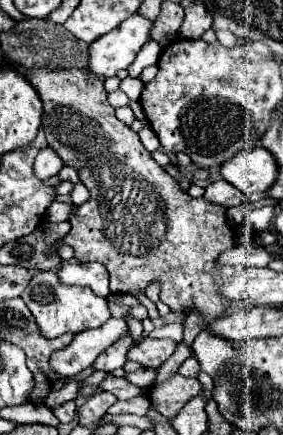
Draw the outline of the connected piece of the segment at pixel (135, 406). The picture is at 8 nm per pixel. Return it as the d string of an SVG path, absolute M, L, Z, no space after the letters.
M141 395L129 401L117 401L111 409L119 409L119 413L135 413L135 415L145 415L149 409L149 401Z

